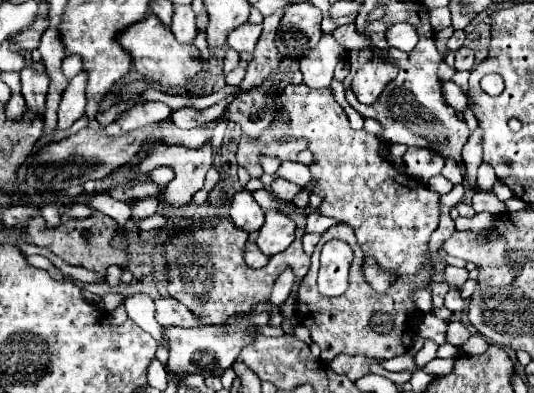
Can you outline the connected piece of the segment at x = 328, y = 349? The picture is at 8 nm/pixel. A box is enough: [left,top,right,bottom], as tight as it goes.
[298,231,422,361]

